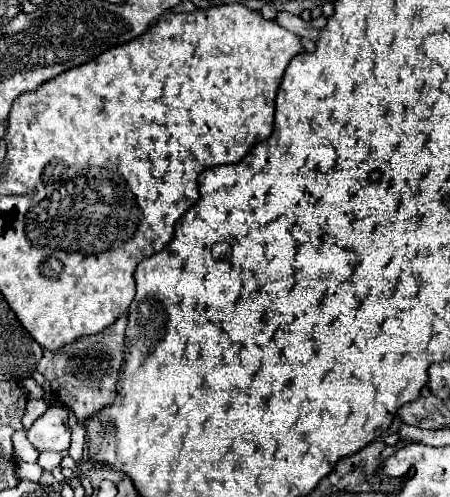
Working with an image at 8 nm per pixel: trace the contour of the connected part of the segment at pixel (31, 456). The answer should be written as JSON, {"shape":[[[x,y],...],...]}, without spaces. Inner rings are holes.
{"shape":[[[17,430],[13,434],[13,446],[15,446],[15,460],[17,462],[35,462],[39,452],[31,446],[31,442],[27,440],[27,430]]]}

